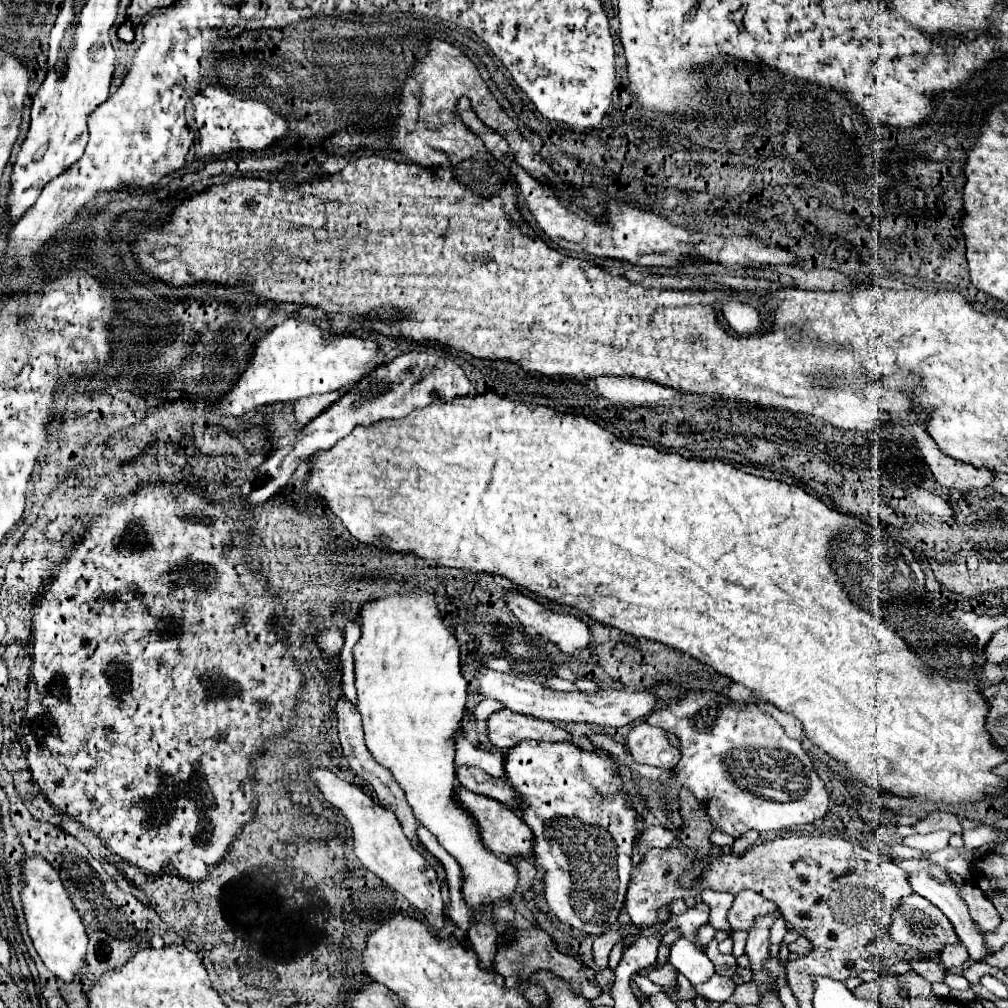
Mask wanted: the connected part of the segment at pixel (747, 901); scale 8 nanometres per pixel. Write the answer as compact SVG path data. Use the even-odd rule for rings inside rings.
M744 890L736 894L734 904L728 912L728 922L732 924L734 930L750 930L758 916L768 916L768 914L774 914L776 918L780 916L780 910L776 908L776 904L772 904L770 900L764 900L756 892Z

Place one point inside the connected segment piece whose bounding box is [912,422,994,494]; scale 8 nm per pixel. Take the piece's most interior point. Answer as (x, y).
(952, 473)

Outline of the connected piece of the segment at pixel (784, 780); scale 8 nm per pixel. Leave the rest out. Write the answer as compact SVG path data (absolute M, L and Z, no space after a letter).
M688 692L682 700L668 704L656 710L646 718L648 724L658 726L680 740L682 758L676 768L670 770L668 782L656 782L660 802L664 804L664 816L674 824L674 830L684 830L684 818L680 814L680 790L686 788L694 794L704 810L704 816L712 822L714 830L726 832L732 838L740 838L748 830L770 832L792 828L798 824L812 824L818 818L828 814L830 794L814 770L812 758L806 754L802 744L794 738L788 738L784 728L766 712L762 712L756 704L738 704L718 694L708 692Z

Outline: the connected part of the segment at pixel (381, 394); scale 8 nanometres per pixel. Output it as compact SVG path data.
M408 352L394 358L388 364L376 368L368 376L360 378L348 394L344 394L334 406L306 424L306 430L298 432L292 442L280 444L274 454L252 474L256 480L246 482L242 486L242 498L246 504L262 504L280 492L296 472L296 468L308 458L312 458L320 450L330 450L338 440L348 436L356 426L372 426L380 420L398 420L408 416L414 408L428 406L434 396L444 400L454 400L458 396L468 396L472 392L472 382L466 378L464 370L442 356L428 354L428 352Z

